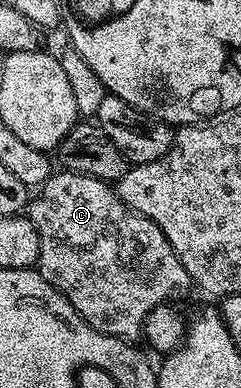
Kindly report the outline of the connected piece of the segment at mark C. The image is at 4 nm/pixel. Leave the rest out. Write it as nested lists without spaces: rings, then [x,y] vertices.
[[[59,169],[47,178],[47,182],[42,187],[38,188],[37,195],[39,195],[39,199],[32,198],[25,211],[26,218],[30,219],[32,225],[37,229],[39,238],[37,269],[43,274],[45,281],[49,281],[49,285],[56,287],[67,298],[69,305],[73,305],[73,309],[77,309],[77,313],[82,319],[98,334],[117,337],[121,341],[138,340],[143,333],[143,318],[155,307],[164,306],[171,301],[174,295],[179,295],[186,287],[192,286],[189,273],[185,273],[185,265],[181,265],[177,253],[173,253],[173,245],[169,245],[165,233],[161,233],[159,226],[153,221],[149,221],[149,217],[137,214],[132,207],[126,207],[119,199],[118,190],[108,180]]]

